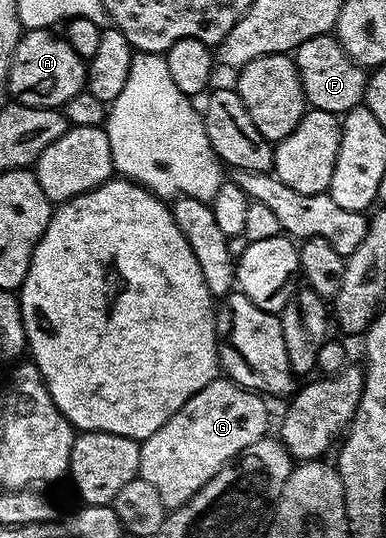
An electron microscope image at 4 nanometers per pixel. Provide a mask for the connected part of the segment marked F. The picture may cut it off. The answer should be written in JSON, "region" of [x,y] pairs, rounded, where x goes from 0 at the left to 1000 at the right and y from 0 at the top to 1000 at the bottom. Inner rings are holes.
{"region":[[[847,61],[788,76],[759,97],[756,108],[772,123],[793,190],[811,204],[855,206],[883,216],[946,186],[951,134],[930,117],[907,112],[907,100],[876,82],[863,63]]]}

